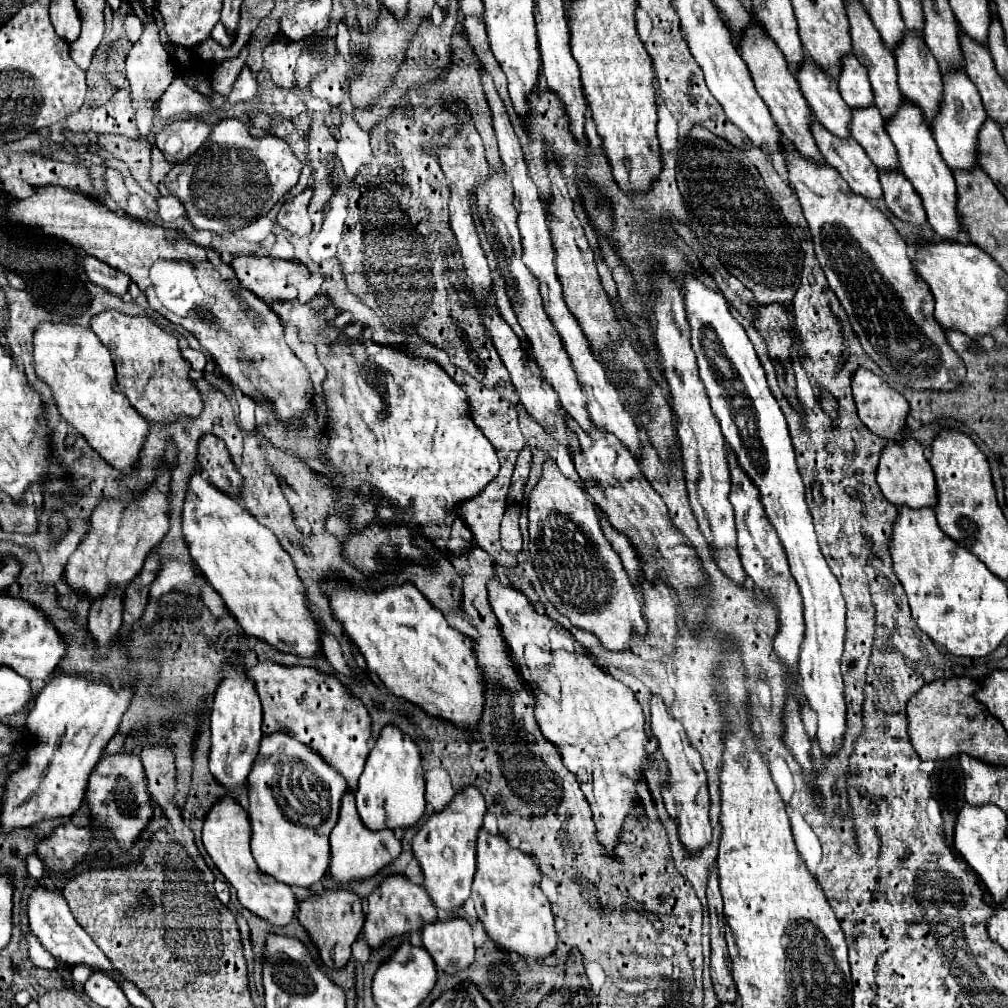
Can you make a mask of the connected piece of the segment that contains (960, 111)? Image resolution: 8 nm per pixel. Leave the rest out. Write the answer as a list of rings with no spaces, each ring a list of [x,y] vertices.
[[[955,71],[943,75],[943,105],[939,115],[933,121],[933,139],[937,141],[937,147],[949,165],[949,169],[975,169],[979,167],[977,161],[977,137],[981,131],[981,125],[985,123],[985,109],[981,105],[981,97],[977,87],[969,81],[967,73]]]

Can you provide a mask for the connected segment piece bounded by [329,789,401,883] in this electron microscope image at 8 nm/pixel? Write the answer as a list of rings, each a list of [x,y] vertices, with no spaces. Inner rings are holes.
[[[347,789],[345,797],[341,799],[341,813],[339,821],[331,833],[331,877],[337,883],[347,883],[353,879],[367,879],[375,875],[379,869],[389,865],[393,859],[397,859],[401,853],[401,841],[395,837],[393,829],[381,829],[381,831],[371,831],[365,829],[365,823],[357,817],[353,793]]]

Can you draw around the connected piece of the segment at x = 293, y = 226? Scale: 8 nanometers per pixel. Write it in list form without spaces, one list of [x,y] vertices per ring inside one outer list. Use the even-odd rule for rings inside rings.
[[[305,189],[301,195],[287,199],[281,203],[281,209],[277,213],[277,225],[289,231],[297,237],[307,237],[311,233],[309,229],[309,217],[307,217],[307,203],[311,199],[311,191]]]

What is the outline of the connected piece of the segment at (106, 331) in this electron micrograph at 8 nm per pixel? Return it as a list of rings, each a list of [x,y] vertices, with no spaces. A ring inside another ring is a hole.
[[[117,309],[91,317],[91,329],[113,355],[113,389],[121,389],[147,421],[169,423],[177,421],[179,415],[197,417],[201,413],[203,403],[189,379],[189,363],[181,357],[175,335],[159,329],[145,315],[125,315]]]

